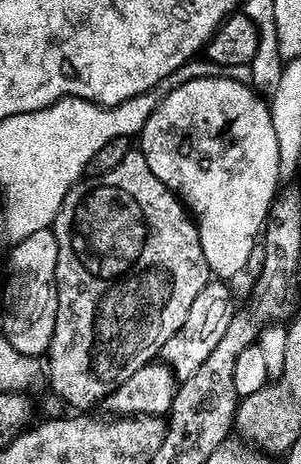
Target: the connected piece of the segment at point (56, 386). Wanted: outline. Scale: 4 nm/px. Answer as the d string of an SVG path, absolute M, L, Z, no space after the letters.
M131 149L112 169L112 173L83 178L75 183L60 205L52 230L56 237L56 329L44 367L50 370L50 387L74 409L94 409L136 369L155 362L166 341L181 326L192 301L207 283L212 272L204 261L197 222L181 199L169 191L148 169L148 161L140 149Z

